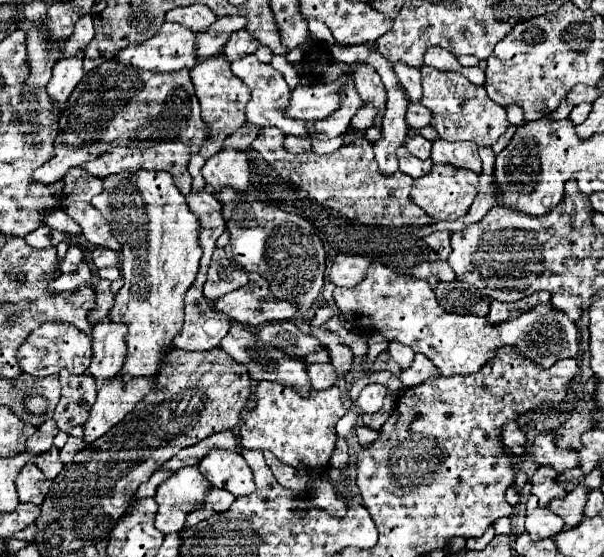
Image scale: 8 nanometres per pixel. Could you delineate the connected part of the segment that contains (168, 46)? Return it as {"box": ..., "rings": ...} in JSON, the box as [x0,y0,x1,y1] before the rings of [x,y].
{"box":[113,23,195,71],"rings":[[[163,23],[157,35],[141,43],[129,43],[125,49],[117,51],[113,57],[117,63],[133,65],[137,69],[151,69],[151,71],[179,71],[183,67],[195,67],[195,35],[187,27],[179,27],[177,23]]]}

